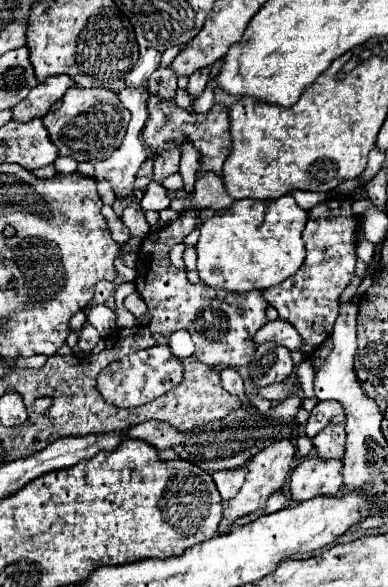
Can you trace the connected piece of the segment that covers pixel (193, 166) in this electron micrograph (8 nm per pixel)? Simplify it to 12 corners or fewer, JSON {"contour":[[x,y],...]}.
{"contour":[[182,141],[180,175],[184,191],[194,191],[200,153]]}

